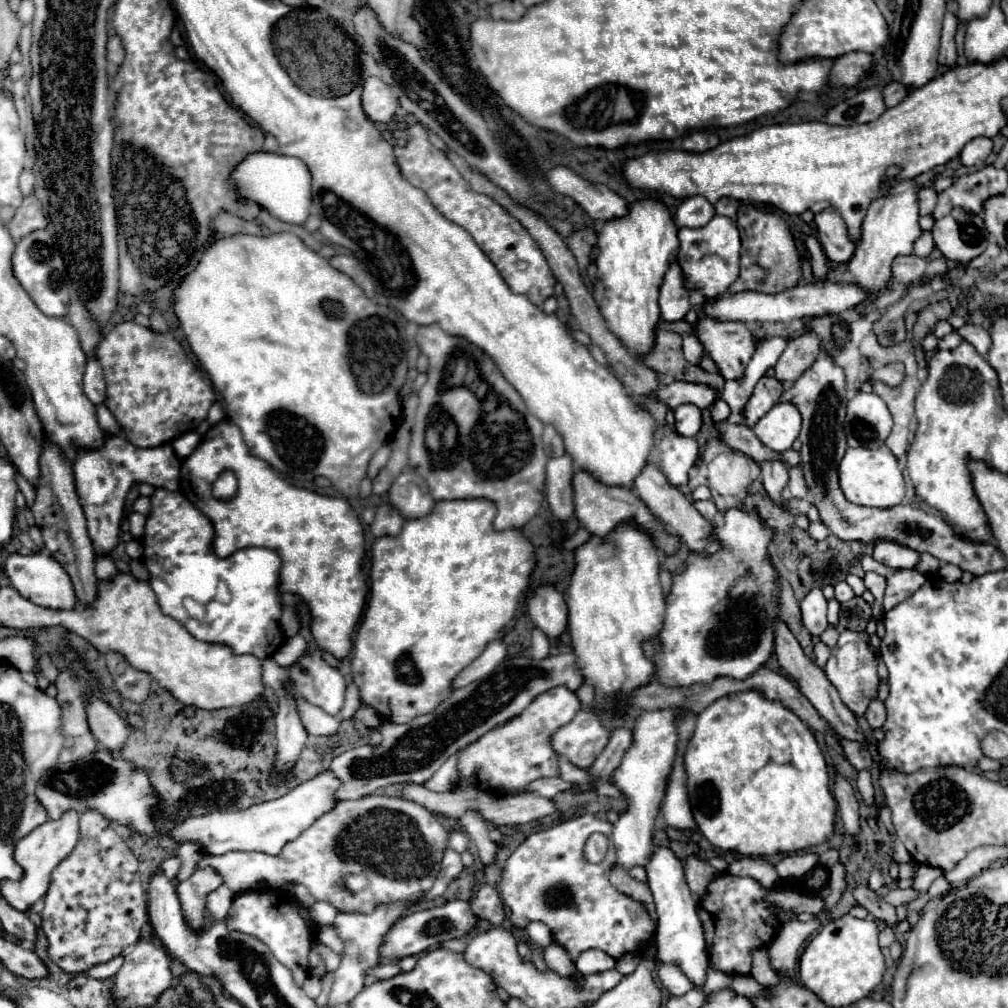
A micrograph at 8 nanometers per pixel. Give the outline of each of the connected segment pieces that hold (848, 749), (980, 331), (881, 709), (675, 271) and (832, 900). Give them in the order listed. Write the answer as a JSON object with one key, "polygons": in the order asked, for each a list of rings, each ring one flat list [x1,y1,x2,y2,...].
{"polygons":[[[839,739,839,741,843,745,843,749,845,749,845,755,847,755,849,763,855,769,871,769,873,767,871,755,867,755,867,751,859,743,851,743,851,741,845,741,845,739]],[[967,323,961,329,955,329,955,333,959,333,965,341,969,341,983,357,989,353,989,349,991,349,991,335,983,327]],[[873,699,871,701,871,707,867,709,867,715,865,719,869,721,871,729,881,729,885,719,887,719,887,713,885,713,885,705,879,701,879,699]],[[673,263,665,275,665,281,661,285,659,307,661,319,665,321,681,321,689,311,689,291,683,287,683,275,677,263]],[[837,861,829,869,829,893,823,897,823,913,829,913,841,899,841,895,847,891,847,869,843,861]]]}

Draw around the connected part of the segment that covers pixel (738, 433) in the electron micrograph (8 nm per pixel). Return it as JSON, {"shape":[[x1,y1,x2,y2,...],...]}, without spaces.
{"shape":[[717,421,715,429,717,429,717,433,725,445,747,455,749,459,753,459,759,465,765,461,783,461,781,453,771,451,769,447,759,443,757,435,747,425,733,425,729,421]]}

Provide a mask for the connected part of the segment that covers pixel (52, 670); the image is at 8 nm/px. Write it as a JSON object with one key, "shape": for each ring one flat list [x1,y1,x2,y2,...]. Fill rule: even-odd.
{"shape":[[43,655,43,657,39,659,39,671,49,679,49,683,55,683,55,681,57,681,59,671,57,671,57,667,51,663,49,655]]}

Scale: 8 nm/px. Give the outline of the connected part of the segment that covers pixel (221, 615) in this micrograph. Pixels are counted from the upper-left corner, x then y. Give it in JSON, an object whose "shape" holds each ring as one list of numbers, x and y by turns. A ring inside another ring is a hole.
{"shape":[[157,487,155,493,151,495,151,513,147,515,147,521,145,521,145,535,141,537,141,545,143,545,143,553,145,557,141,557,143,565,147,567,149,571,149,583,151,583,151,589,155,591,157,599,159,599,159,605,163,609,165,615,177,619,193,637,197,637,199,641,209,641,209,643,225,643,233,649,233,653,237,655,255,655,259,659,265,659,265,657,271,657,275,655,275,651,283,645,283,633,279,629,279,617,281,617,281,595,277,591,277,585,279,585,279,569,281,569,281,559,279,555,275,555,275,551,271,549,261,549,261,547,247,547,247,549,241,549,241,551,235,551,233,555,221,559,213,553,213,537,215,537,215,531,211,527,211,521,201,513,197,511,179,491,169,491,169,489,161,489]]}

